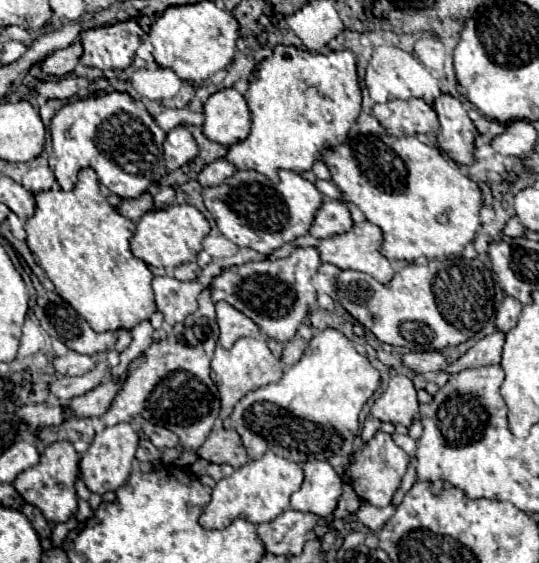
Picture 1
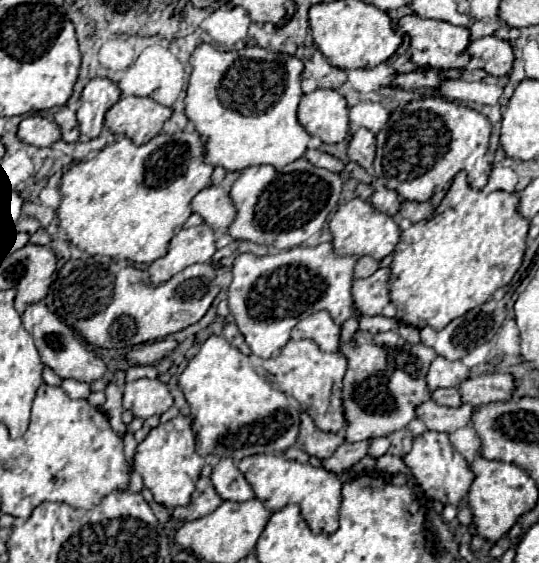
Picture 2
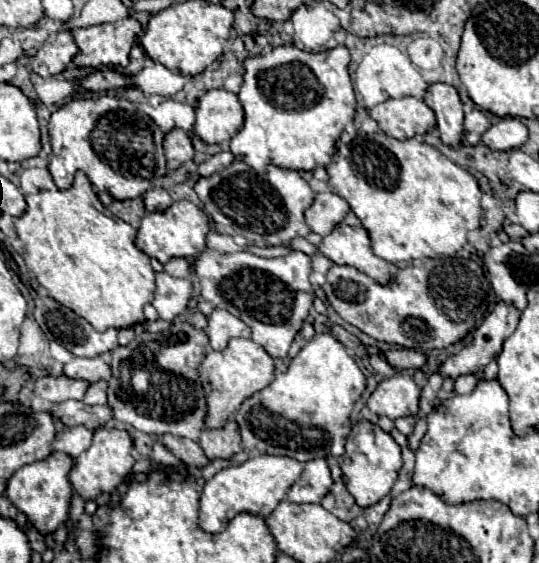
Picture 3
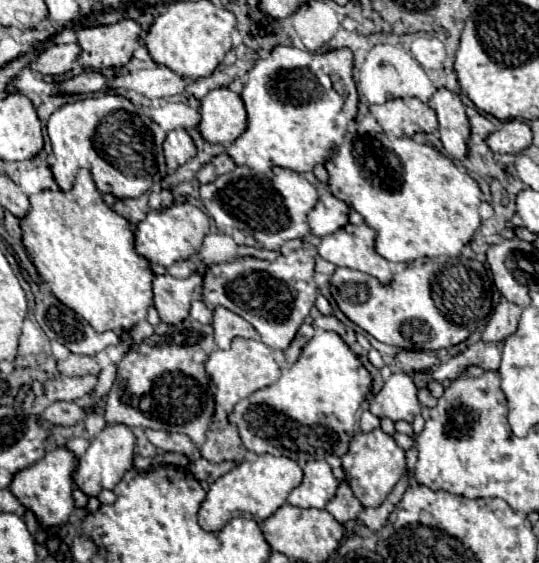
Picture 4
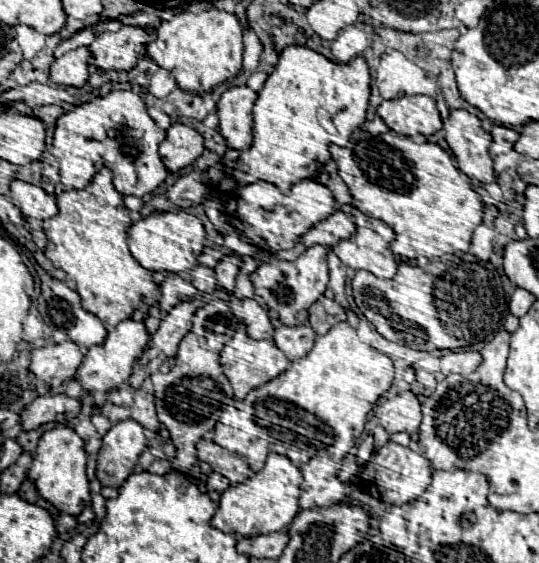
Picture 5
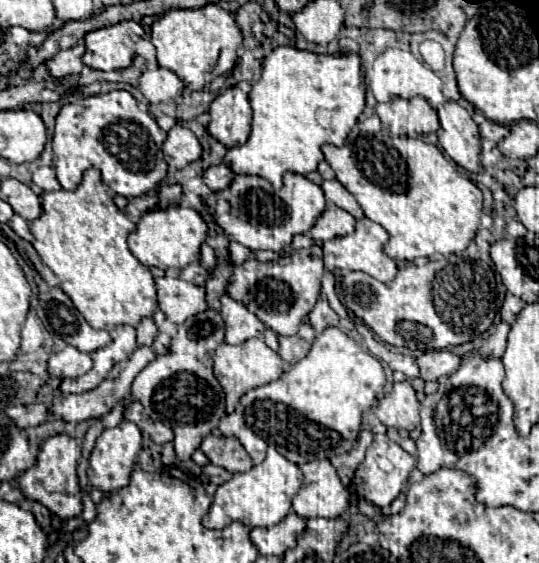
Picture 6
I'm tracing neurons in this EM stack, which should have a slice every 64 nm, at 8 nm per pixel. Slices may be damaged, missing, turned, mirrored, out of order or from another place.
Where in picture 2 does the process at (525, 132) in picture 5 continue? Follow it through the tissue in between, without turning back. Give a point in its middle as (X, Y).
(39, 133)

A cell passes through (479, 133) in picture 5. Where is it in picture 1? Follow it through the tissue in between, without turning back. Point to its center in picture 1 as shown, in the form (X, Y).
(457, 137)

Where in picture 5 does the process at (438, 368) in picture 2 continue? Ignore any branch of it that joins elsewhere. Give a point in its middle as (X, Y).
(55, 365)

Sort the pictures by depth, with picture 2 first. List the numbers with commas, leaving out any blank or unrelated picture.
2, 3, 4, 1, 6, 5

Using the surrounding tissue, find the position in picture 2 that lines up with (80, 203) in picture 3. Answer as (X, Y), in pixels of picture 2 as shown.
(458, 203)

